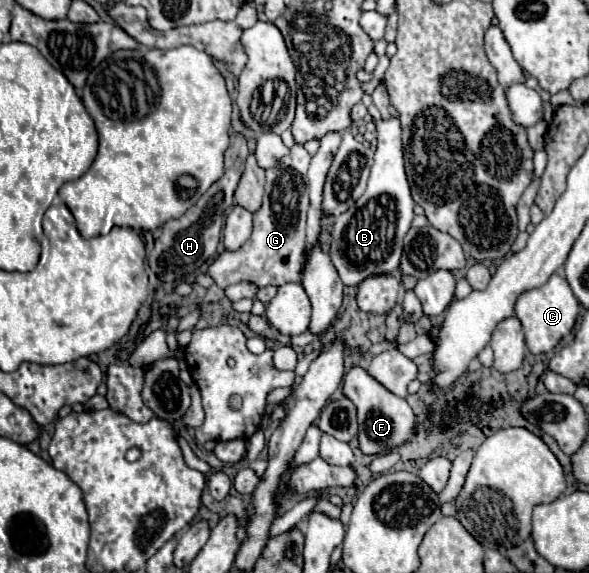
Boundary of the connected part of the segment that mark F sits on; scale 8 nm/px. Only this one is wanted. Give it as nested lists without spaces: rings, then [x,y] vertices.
[[[355,365],[347,371],[343,381],[343,395],[351,399],[357,407],[357,419],[359,419],[359,447],[367,455],[381,455],[391,451],[393,447],[403,445],[413,437],[415,431],[415,415],[405,399],[397,399],[391,391],[385,391],[385,387],[373,379],[363,367]]]

